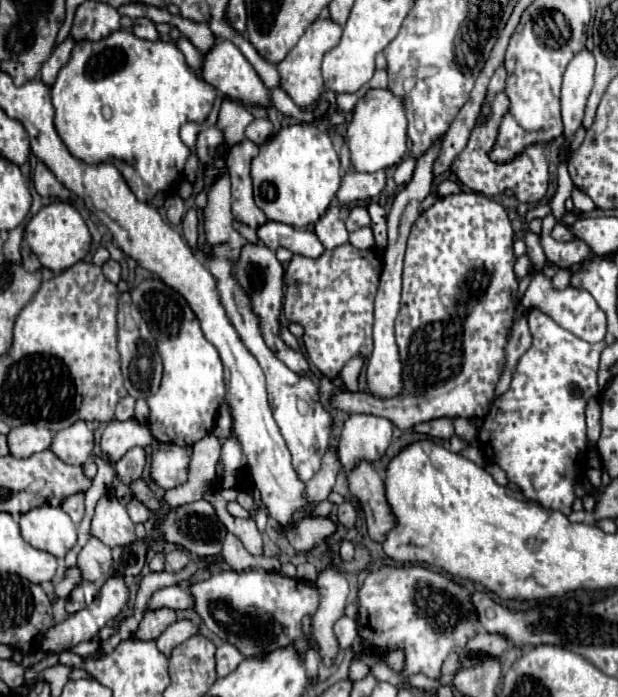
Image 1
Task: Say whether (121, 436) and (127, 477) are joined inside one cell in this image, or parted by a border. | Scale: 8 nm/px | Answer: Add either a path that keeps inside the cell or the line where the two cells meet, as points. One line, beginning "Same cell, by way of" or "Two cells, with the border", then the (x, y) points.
Two cells, with the border (113, 464), (116, 463), (116, 461), (119, 461), (132, 447), (140, 446), (145, 448)

